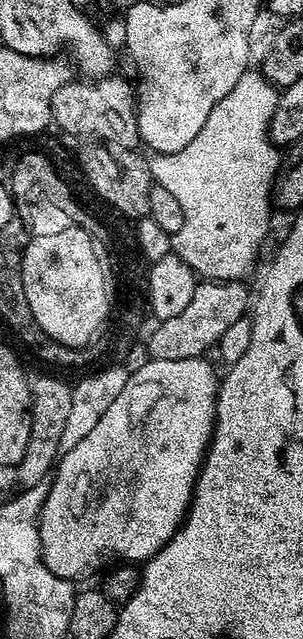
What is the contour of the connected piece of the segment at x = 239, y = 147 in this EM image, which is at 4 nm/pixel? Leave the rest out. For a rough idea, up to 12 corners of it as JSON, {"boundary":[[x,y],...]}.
{"boundary":[[244,72],[183,150],[148,161],[172,251],[244,281],[269,232],[279,92]]}

